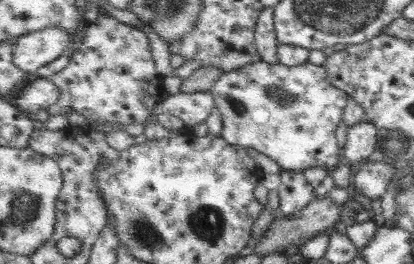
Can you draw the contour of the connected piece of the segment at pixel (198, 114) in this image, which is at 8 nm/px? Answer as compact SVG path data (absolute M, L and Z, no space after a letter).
M179 91L157 103L154 114L167 114L181 119L189 130L204 124L216 103L210 91L187 93Z

